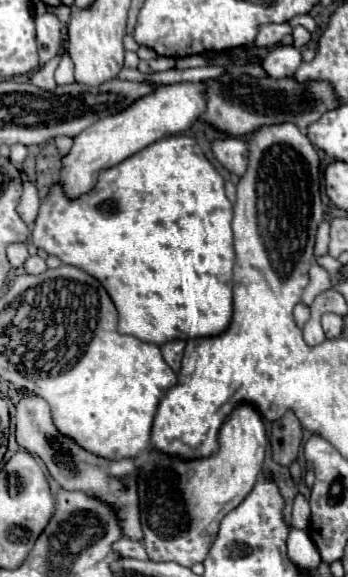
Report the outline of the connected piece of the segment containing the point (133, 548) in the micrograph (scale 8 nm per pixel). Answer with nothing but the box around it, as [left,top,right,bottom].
[112,538,146,560]

